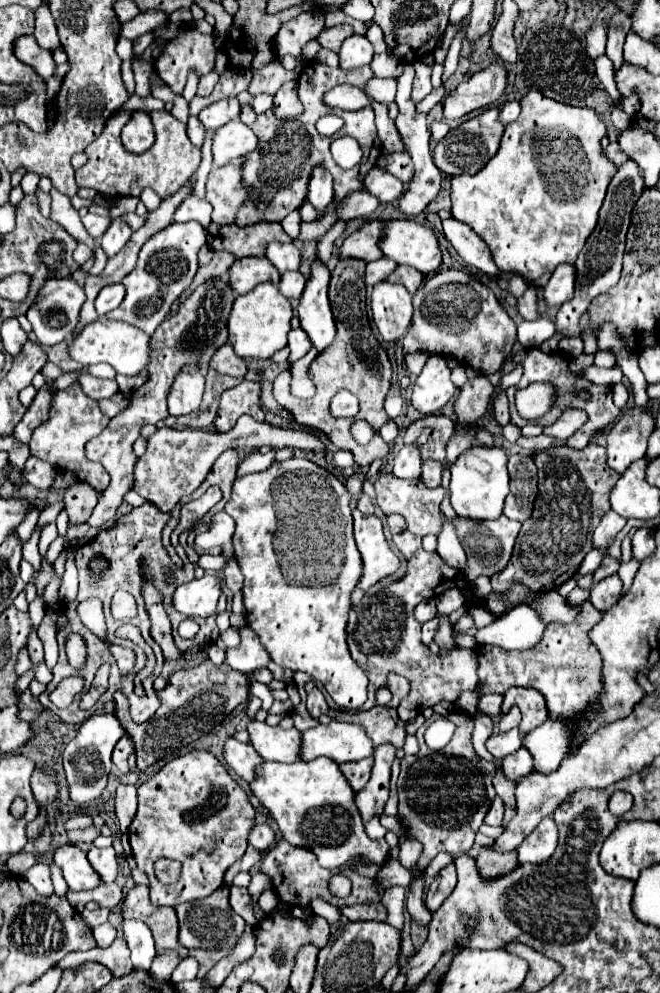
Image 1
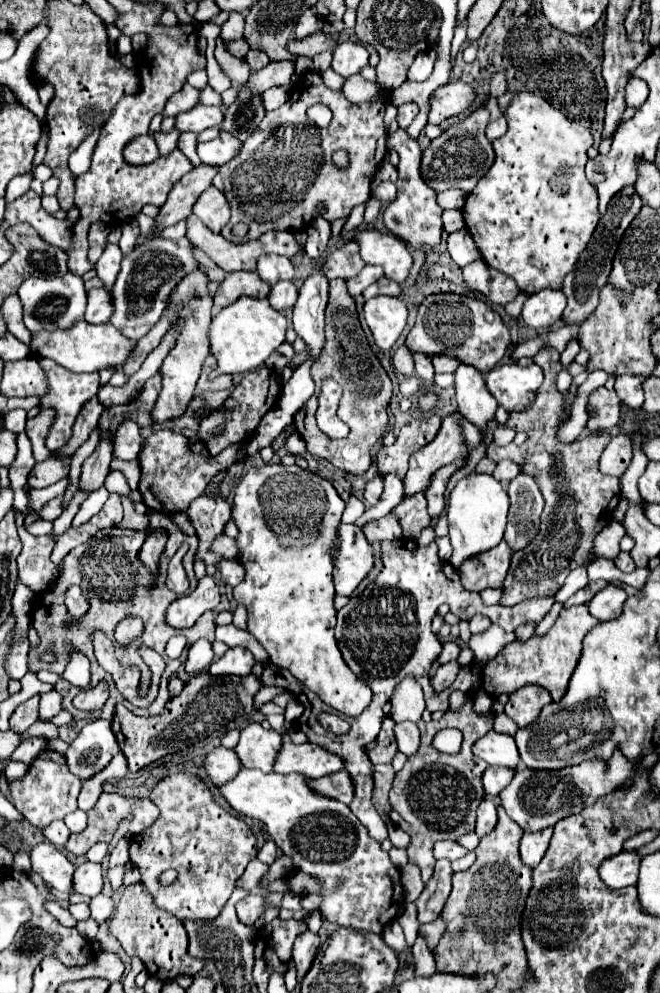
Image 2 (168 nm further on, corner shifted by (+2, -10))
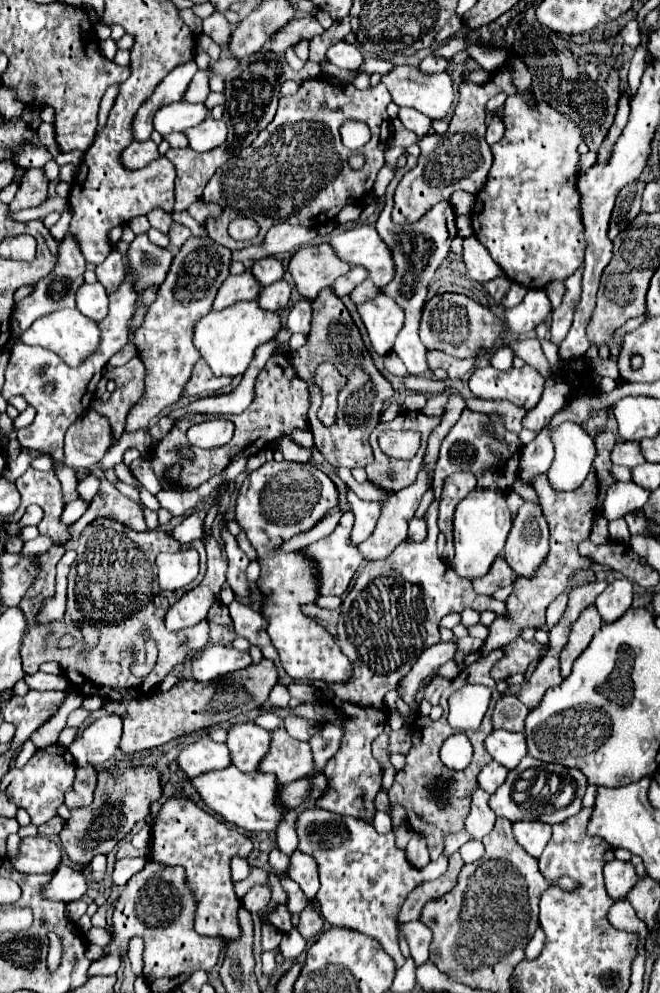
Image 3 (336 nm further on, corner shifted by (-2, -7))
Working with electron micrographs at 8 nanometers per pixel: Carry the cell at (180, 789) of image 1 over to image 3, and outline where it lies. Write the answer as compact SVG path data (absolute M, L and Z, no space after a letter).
M177 793L165 801L155 819L151 831L151 855L149 861L161 865L181 865L185 869L187 887L197 899L195 911L195 931L207 937L239 937L237 909L241 901L235 895L235 881L231 877L231 859L249 859L253 853L253 843L247 835L231 827L227 821L219 821L211 813L203 811L189 795Z

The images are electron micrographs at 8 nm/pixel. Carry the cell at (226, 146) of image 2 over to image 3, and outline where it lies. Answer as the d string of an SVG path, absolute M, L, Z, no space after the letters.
M207 117L201 125L191 127L189 131L185 131L187 139L189 139L189 147L197 153L205 153L211 151L219 145L225 143L227 139L227 127L223 121L215 121L213 117Z

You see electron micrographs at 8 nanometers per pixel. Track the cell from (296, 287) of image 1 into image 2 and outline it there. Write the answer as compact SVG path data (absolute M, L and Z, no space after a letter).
M277 282L275 286L271 286L271 292L267 298L275 310L287 312L297 300L297 286L293 282Z

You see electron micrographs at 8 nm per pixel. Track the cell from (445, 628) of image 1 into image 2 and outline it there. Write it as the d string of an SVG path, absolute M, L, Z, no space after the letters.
M449 662L449 664L445 664L445 666L439 666L439 670L435 672L435 676L431 678L433 690L435 690L437 694L441 694L443 690L447 690L447 688L453 684L457 672L459 672L459 664L457 664L457 662Z

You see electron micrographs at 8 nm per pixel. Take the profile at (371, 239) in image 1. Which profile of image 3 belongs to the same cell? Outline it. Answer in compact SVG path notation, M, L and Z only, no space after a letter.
M329 243L301 247L289 261L293 283L307 299L315 299L321 289L329 287L333 279L345 275L349 269L349 263L341 263L341 259L333 255L333 247L329 247Z

